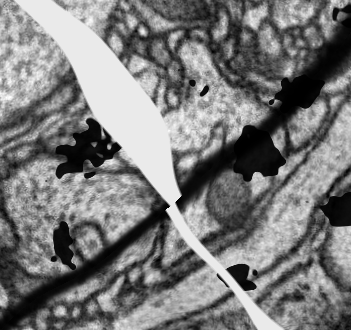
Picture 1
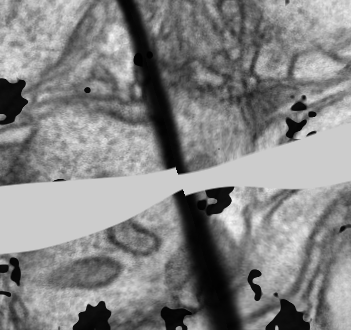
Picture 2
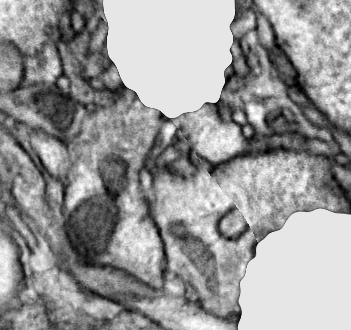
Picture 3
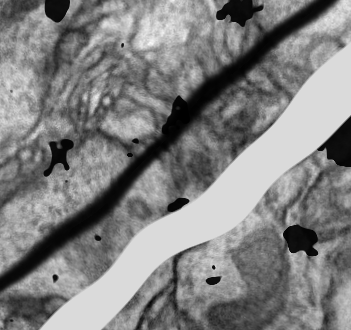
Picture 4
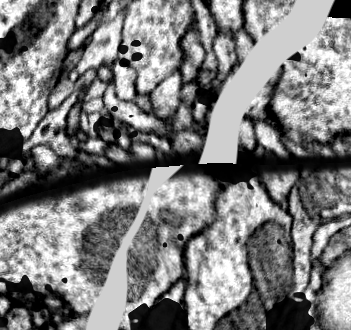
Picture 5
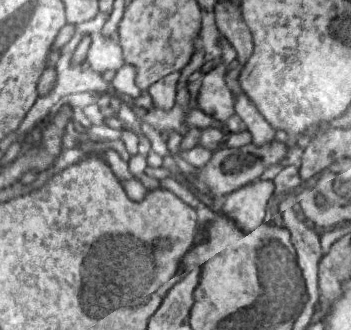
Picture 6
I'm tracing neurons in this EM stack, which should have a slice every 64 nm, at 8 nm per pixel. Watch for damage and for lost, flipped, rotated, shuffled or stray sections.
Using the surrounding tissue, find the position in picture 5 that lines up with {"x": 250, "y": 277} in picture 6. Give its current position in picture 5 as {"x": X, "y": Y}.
{"x": 246, "y": 274}

